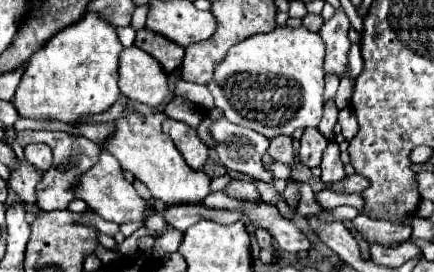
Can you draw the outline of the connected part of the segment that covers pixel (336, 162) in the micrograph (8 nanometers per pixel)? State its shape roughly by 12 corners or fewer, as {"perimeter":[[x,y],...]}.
{"perimeter":[[329,142],[321,160],[321,180],[345,176],[337,142]]}

